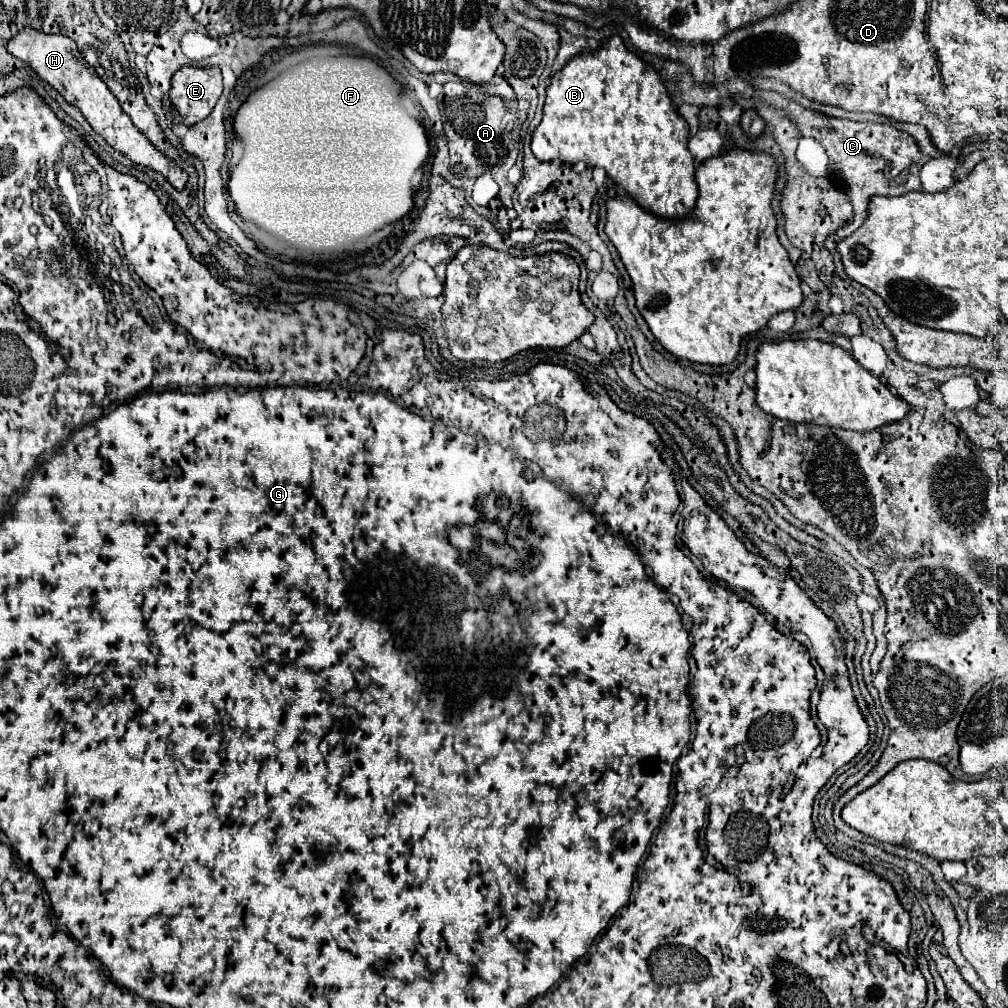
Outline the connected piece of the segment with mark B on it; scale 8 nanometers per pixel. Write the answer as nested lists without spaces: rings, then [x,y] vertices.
[[[612,36],[598,52],[574,56],[560,72],[554,74],[546,90],[544,118],[532,134],[532,152],[540,162],[586,160],[588,166],[604,168],[630,198],[646,212],[666,220],[686,220],[694,214],[698,186],[694,182],[694,160],[688,152],[688,126],[674,110],[672,100],[658,72],[642,58],[626,50],[620,36]]]

